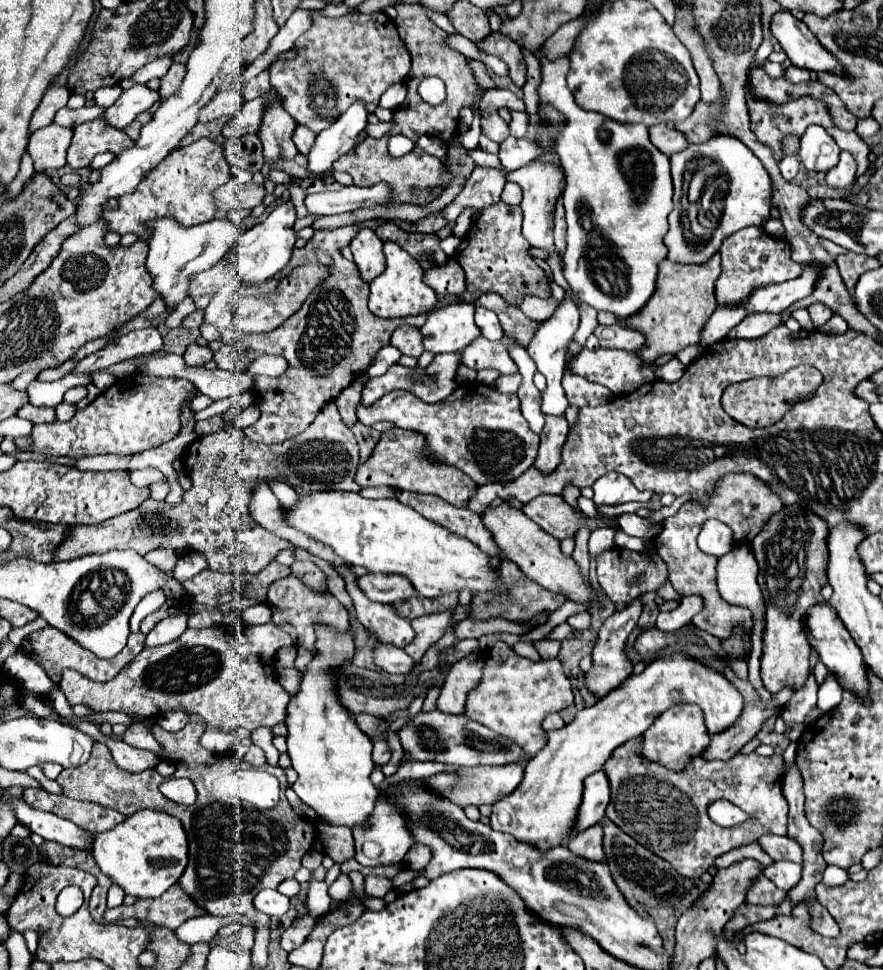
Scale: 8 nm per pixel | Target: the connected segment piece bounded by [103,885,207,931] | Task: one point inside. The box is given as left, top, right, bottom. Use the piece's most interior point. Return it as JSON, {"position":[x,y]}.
{"position":[174,907]}

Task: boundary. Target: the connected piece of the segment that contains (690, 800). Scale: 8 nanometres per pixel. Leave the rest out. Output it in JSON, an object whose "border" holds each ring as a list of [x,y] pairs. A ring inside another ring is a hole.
{"border":[[[643,737],[629,739],[627,743],[619,745],[605,763],[605,773],[611,781],[611,805],[607,807],[607,817],[615,825],[619,825],[625,833],[629,833],[635,841],[639,841],[643,847],[651,849],[655,855],[669,861],[679,875],[691,879],[701,877],[701,873],[705,873],[715,863],[715,857],[739,845],[747,845],[765,833],[787,835],[787,801],[781,793],[781,781],[783,781],[781,755],[759,757],[751,753],[751,755],[735,755],[727,761],[705,761],[701,757],[691,757],[689,765],[683,771],[671,771],[655,761],[647,761],[641,749],[643,749]],[[723,797],[735,803],[739,809],[743,809],[749,815],[749,821],[733,825],[729,829],[715,825],[707,817],[707,805]]]}

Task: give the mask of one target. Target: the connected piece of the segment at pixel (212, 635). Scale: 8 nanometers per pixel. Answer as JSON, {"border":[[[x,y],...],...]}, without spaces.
{"border":[[[239,625],[239,627],[209,627],[209,629],[187,629],[179,639],[167,643],[167,645],[159,645],[159,647],[145,647],[127,667],[123,667],[119,671],[117,677],[113,677],[111,681],[107,683],[95,683],[87,677],[83,677],[81,673],[75,673],[75,671],[65,671],[63,673],[63,679],[59,683],[59,687],[63,689],[69,705],[87,705],[89,709],[93,711],[121,711],[121,713],[127,713],[127,715],[137,715],[137,717],[157,717],[159,711],[161,715],[169,713],[169,711],[185,711],[187,715],[199,715],[207,727],[213,727],[213,729],[223,729],[223,731],[235,731],[237,727],[245,727],[245,729],[255,729],[255,727],[261,727],[261,725],[267,725],[267,727],[273,727],[277,725],[279,721],[285,721],[287,717],[287,705],[289,705],[289,695],[285,693],[285,689],[279,687],[275,675],[273,675],[273,655],[279,647],[285,647],[285,645],[291,645],[291,637],[287,637],[287,633],[283,633],[281,629],[275,629],[275,625]]]}

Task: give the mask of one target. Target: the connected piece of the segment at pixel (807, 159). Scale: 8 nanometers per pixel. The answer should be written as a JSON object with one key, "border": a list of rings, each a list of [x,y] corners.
{"border":[[[811,125],[801,137],[799,159],[807,171],[829,171],[837,165],[841,149],[835,139],[819,125]]]}

